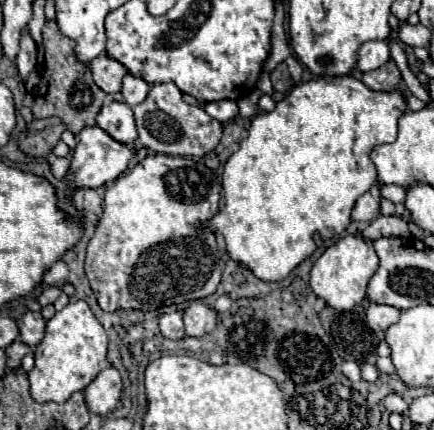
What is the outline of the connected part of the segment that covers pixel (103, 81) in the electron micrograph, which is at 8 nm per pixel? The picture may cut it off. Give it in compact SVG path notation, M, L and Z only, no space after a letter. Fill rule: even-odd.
M101 53L99 57L95 57L91 63L91 71L93 71L93 79L95 83L109 95L121 91L121 79L125 77L127 69L125 65L121 65L117 59L109 57L107 53Z

